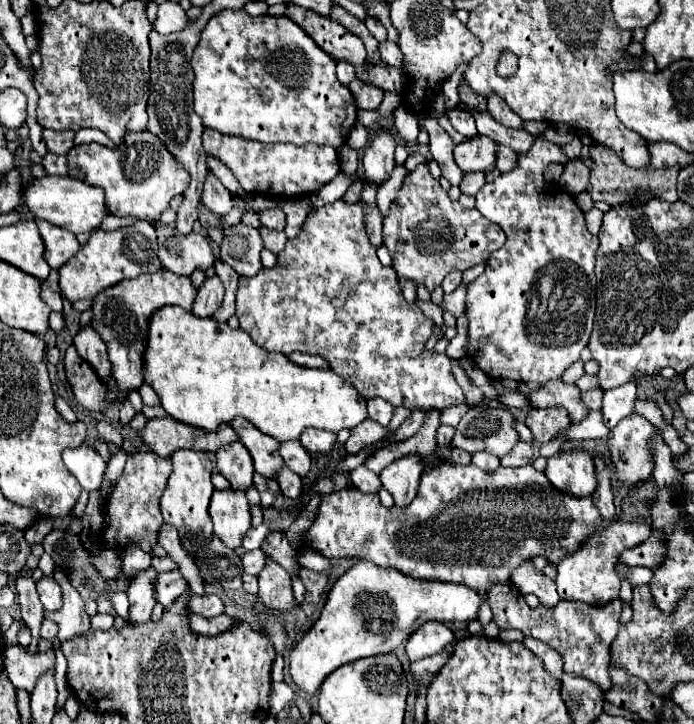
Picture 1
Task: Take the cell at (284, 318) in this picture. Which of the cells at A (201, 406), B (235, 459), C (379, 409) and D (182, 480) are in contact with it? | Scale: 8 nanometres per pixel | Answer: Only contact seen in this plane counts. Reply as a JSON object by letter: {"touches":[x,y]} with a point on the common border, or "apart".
{"A":{"touches":[348,383]},"B":"apart","C":{"touches":[382,398]},"D":"apart"}

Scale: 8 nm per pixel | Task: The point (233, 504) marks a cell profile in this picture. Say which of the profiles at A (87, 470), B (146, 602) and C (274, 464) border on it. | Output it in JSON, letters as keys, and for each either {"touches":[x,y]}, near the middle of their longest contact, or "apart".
{"A":"apart","B":"apart","C":"apart"}

